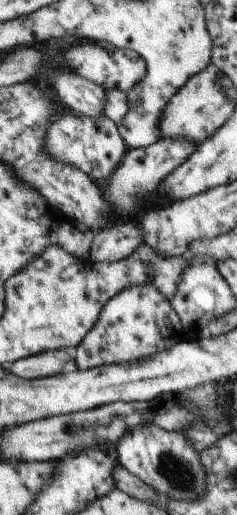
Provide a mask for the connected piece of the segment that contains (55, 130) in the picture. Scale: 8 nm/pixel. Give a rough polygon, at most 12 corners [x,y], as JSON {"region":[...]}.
{"region":[[69,113],[46,127],[42,151],[96,183],[126,150],[107,116]]}

